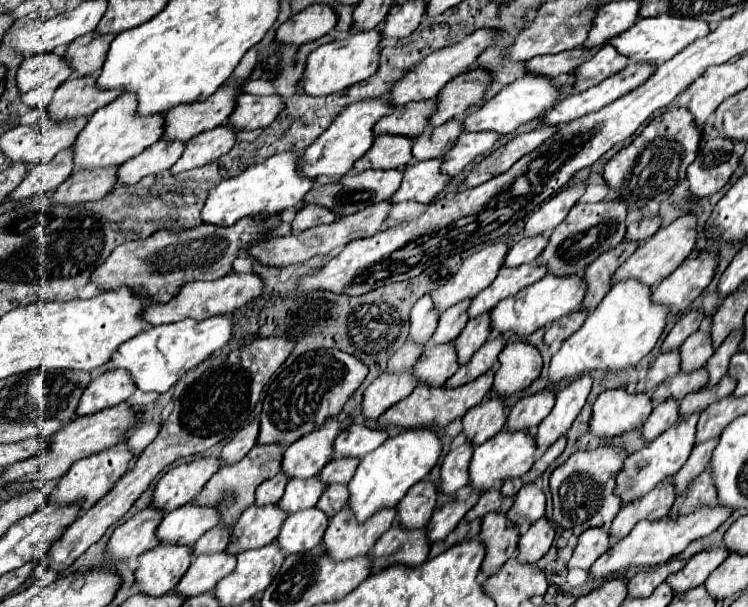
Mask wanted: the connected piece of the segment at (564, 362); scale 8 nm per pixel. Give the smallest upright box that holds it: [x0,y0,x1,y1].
[550,279,668,383]

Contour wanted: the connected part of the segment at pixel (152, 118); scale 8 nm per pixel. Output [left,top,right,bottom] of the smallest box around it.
[72,95,164,169]

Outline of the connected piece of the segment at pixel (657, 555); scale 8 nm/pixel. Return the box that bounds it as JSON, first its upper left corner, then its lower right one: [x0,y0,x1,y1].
[590,505,732,579]

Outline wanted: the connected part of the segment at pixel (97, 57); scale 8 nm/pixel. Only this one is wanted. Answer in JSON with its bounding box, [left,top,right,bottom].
[68,33,116,77]

